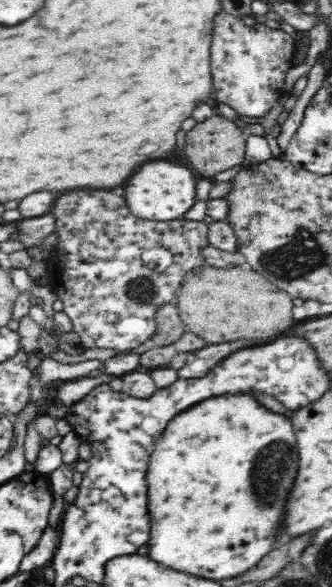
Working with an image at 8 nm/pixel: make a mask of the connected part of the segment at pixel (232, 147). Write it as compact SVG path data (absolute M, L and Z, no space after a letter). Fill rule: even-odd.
M215 114L211 118L199 122L193 130L187 132L185 144L183 144L183 156L185 162L193 166L193 172L199 172L201 176L215 176L219 172L231 170L234 166L242 165L245 158L247 134L241 131L235 123L225 119L223 115Z

